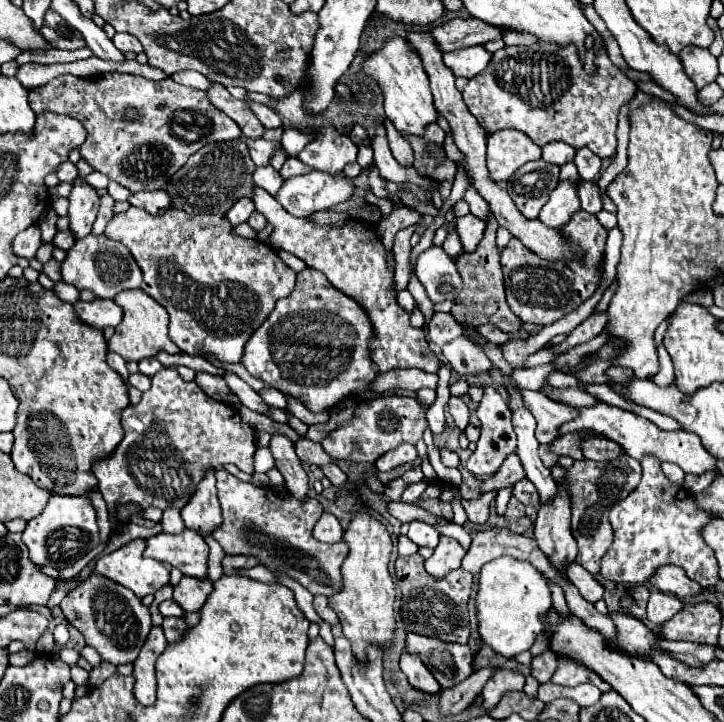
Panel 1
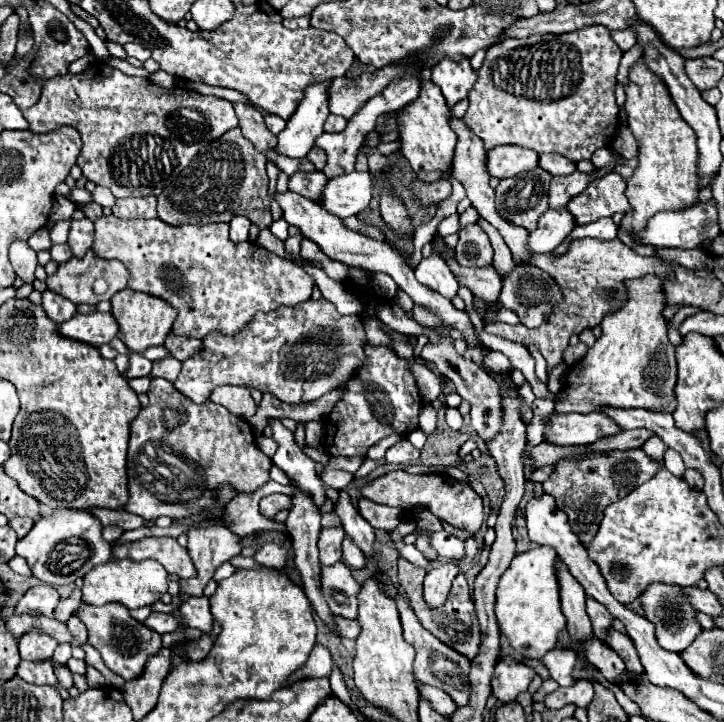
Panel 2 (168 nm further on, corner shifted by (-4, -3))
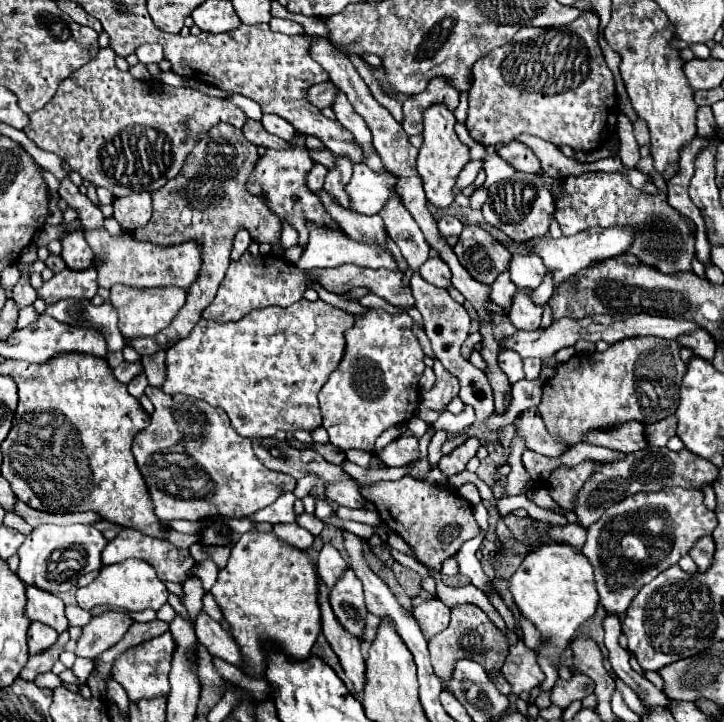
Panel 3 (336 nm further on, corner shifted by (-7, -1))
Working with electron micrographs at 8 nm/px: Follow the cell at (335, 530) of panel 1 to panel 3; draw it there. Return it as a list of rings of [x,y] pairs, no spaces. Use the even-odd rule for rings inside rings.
[[[323,544],[319,558],[317,558],[317,572],[319,572],[319,576],[323,578],[323,582],[327,584],[329,590],[337,582],[339,574],[343,574],[345,568],[347,568],[347,562],[343,560],[341,552],[331,544]]]

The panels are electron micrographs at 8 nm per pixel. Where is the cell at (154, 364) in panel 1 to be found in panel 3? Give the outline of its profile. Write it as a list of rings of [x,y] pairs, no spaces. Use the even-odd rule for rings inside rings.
[[[123,362],[123,364],[119,364],[115,370],[113,370],[113,374],[115,374],[115,378],[119,380],[119,382],[125,382],[125,384],[129,384],[139,372],[141,372],[141,362]]]

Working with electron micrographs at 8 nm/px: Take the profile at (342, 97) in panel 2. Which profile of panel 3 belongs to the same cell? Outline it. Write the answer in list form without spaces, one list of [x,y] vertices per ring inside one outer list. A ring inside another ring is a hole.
[[[323,82],[323,84],[315,84],[311,86],[311,92],[307,92],[307,98],[311,98],[311,104],[315,104],[319,110],[323,108],[331,108],[335,104],[339,90],[335,88],[333,82]]]

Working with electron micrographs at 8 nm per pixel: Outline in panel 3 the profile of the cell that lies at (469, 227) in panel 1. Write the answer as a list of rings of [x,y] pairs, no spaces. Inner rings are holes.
[[[465,224],[453,250],[467,272],[485,284],[493,284],[497,274],[505,270],[511,260],[511,254],[491,236],[491,232],[477,224]]]

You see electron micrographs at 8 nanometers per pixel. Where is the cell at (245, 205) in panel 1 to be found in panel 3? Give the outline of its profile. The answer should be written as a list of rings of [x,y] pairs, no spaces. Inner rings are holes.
[[[239,230],[239,232],[235,234],[235,238],[233,238],[231,258],[239,258],[239,256],[247,250],[249,244],[251,244],[251,236],[249,236],[249,232],[247,232],[247,230]]]

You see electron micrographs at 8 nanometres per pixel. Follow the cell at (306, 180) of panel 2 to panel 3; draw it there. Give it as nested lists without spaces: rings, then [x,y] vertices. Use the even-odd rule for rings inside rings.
[[[325,188],[317,190],[315,194],[323,202],[329,216],[339,224],[339,228],[345,234],[351,234],[351,238],[375,238],[375,242],[383,242],[383,246],[387,246],[385,226],[383,226],[383,220],[379,216],[365,216],[365,214],[359,214],[355,210],[343,208]]]

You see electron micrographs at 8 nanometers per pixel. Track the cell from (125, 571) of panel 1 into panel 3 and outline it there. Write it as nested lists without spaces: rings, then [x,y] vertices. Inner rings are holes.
[[[135,558],[135,560],[103,566],[99,576],[89,586],[77,590],[77,604],[83,610],[91,610],[93,606],[105,604],[105,606],[119,608],[119,610],[139,612],[139,610],[145,610],[145,608],[159,610],[167,602],[167,596],[169,596],[169,590],[165,588],[165,582],[159,580],[155,568],[151,564],[147,564],[145,560]]]

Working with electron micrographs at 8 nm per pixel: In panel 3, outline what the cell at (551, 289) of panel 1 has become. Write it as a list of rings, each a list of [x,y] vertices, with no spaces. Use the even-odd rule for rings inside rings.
[[[517,290],[511,302],[511,310],[509,310],[511,322],[519,330],[527,330],[527,332],[533,332],[539,328],[541,314],[543,314],[543,306],[535,304],[531,296],[533,296],[533,290]]]

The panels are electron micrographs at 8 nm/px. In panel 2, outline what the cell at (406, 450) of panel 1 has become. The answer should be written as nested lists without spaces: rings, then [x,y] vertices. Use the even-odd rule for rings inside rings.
[[[402,438],[400,442],[396,442],[394,446],[388,448],[386,462],[394,464],[394,466],[404,466],[404,464],[418,462],[418,456],[420,456],[420,450],[416,450],[406,438]]]

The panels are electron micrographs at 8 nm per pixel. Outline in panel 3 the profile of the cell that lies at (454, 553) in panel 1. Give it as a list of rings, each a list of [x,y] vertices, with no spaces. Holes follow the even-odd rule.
[[[437,596],[423,600],[419,606],[415,606],[413,614],[419,620],[427,640],[431,640],[431,636],[435,636],[439,630],[447,628],[449,622],[449,606],[445,606],[445,602]]]

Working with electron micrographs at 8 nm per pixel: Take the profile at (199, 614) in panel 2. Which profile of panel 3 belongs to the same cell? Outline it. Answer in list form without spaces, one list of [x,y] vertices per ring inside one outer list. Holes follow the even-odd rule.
[[[201,612],[197,616],[195,634],[197,634],[197,640],[203,646],[207,646],[207,650],[209,650],[211,656],[217,656],[217,658],[221,658],[225,662],[231,662],[235,666],[241,666],[241,652],[239,652],[237,642],[207,612]]]

